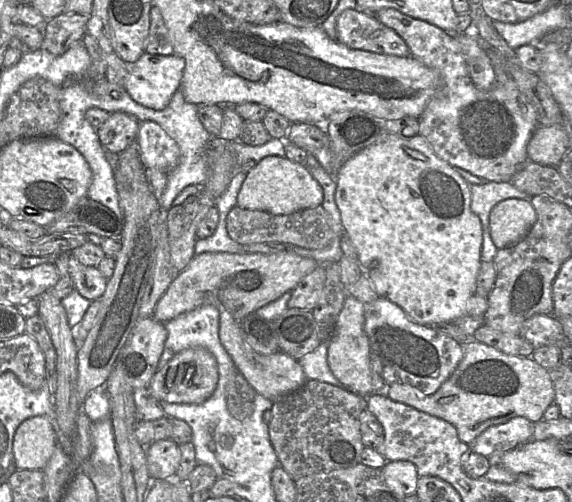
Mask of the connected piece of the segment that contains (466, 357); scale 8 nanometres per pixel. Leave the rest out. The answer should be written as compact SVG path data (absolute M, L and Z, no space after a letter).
M474 340L463 344L463 352L463 358L457 368L434 394L426 396L416 388L397 381L387 386L385 395L395 402L404 403L451 423L457 429L459 439L468 445L488 427L503 424L514 417L524 417L533 423L543 419L545 410L554 403L555 397L549 371L532 357L507 355Z

